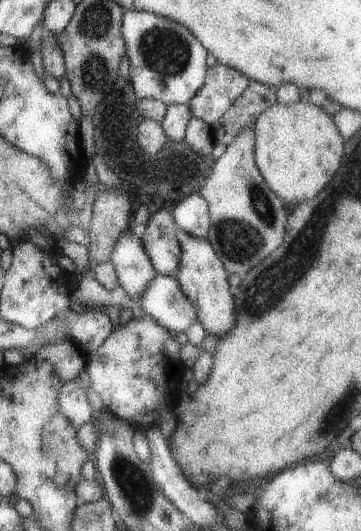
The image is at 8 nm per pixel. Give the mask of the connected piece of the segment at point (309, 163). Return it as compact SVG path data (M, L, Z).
M274 102L272 106L268 106L266 110L262 110L262 114L253 121L254 134L254 151L252 152L254 164L266 186L286 204L300 204L304 200L314 198L332 178L332 174L336 172L338 164L340 164L340 156L342 156L342 144L344 140L338 136L330 116L322 110L318 110L312 104L304 104L304 102L293 102L290 104L279 104Z

